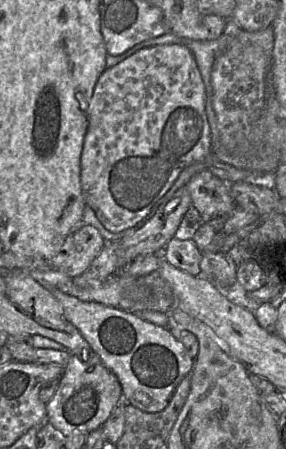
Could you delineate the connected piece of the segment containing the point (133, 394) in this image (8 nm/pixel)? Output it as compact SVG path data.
M56 288L50 289L50 291L60 302L64 319L78 329L103 364L116 375L122 388L123 401L147 413L163 410L175 388L185 376L190 375L194 365L194 360L183 344L171 334L169 328L144 321L137 314L116 307L94 301L81 301Z

